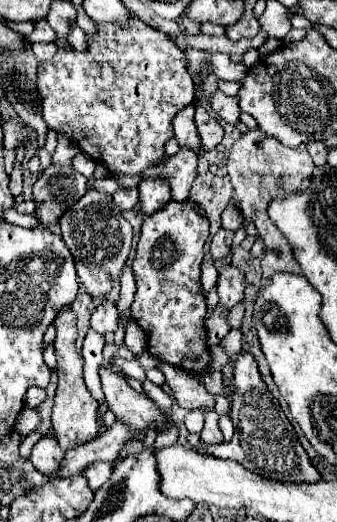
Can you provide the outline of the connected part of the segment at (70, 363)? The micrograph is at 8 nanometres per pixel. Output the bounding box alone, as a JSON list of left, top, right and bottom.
[51,309,99,447]

